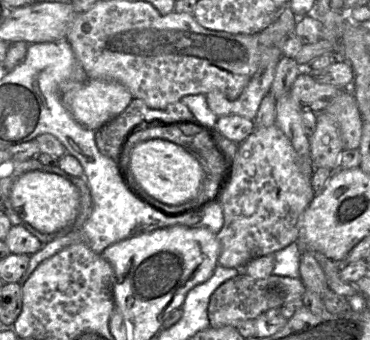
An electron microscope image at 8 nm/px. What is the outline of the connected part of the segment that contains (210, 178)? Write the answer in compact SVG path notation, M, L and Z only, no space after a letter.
M195 124L172 126L151 125L148 127L144 127L138 131L134 130L132 134L140 135L143 141L152 139L162 139L182 146L198 160L204 171L202 185L196 198L178 206L166 205L164 203L161 203L160 201L149 198L150 202L170 211L193 211L200 208L207 202L212 201L220 185L221 177L225 167L225 160L223 158L222 152L216 146L214 139L203 128Z

